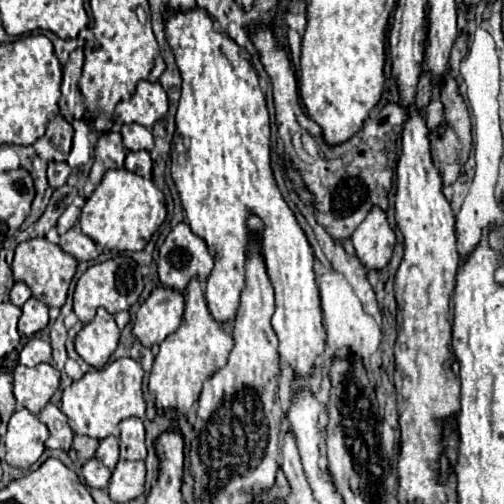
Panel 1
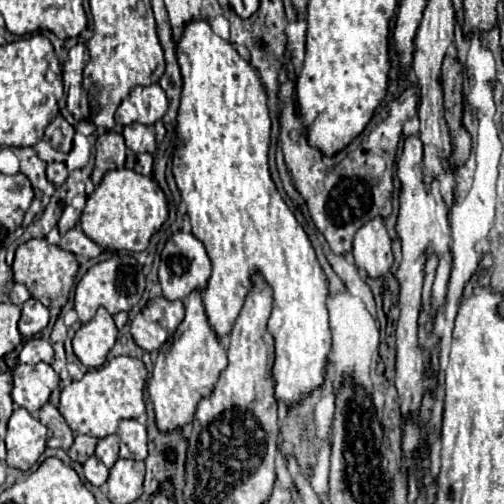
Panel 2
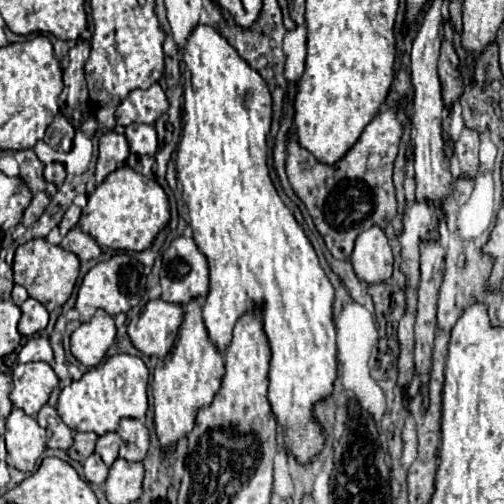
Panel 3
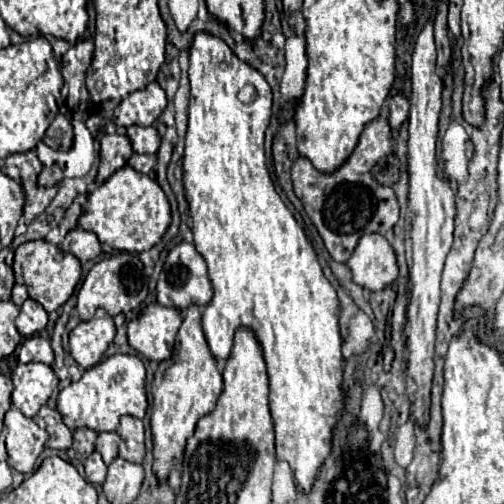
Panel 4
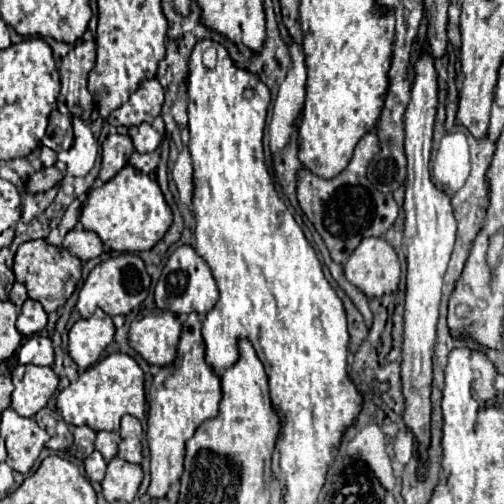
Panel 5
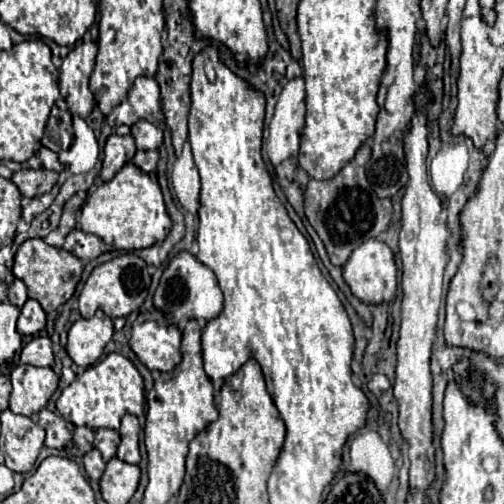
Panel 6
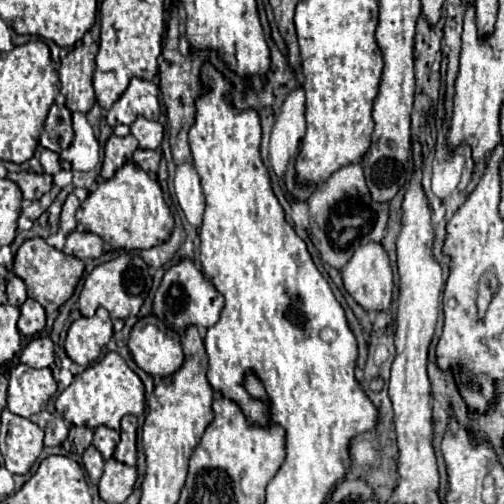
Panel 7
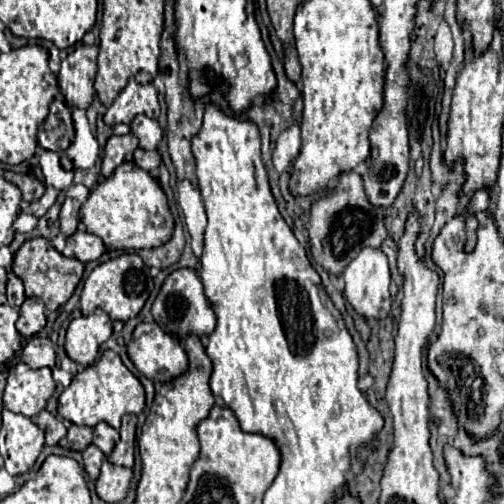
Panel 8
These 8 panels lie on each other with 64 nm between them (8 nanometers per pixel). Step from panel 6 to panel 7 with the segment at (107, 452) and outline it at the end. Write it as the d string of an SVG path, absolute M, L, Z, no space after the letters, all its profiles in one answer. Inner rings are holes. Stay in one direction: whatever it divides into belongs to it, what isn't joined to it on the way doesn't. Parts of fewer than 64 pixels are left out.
M98 426L94 430L94 446L100 450L100 454L104 456L104 460L110 460L114 454L116 444L120 442L120 434L108 426Z

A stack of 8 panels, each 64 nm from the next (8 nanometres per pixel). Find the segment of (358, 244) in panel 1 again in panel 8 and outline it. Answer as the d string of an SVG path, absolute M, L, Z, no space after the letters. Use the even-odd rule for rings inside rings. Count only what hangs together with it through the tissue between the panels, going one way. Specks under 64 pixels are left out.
M362 248L362 252L346 266L342 278L346 284L346 300L350 302L356 314L366 320L382 320L390 314L390 270L388 258L382 250Z

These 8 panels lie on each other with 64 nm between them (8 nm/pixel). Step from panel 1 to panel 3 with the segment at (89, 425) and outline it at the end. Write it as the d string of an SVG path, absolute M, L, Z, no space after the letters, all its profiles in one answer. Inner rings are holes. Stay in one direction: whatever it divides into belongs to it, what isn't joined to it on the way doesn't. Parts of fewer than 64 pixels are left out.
M114 354L60 392L58 414L74 432L94 432L98 436L116 432L122 418L144 418L148 408L146 388L148 370L144 362L138 356Z

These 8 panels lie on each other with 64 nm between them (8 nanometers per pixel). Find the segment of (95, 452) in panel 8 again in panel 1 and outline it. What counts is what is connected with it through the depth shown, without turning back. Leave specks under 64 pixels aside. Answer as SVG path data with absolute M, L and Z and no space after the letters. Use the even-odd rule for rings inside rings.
M90 458L84 468L82 468L82 474L86 478L86 484L92 486L92 488L106 488L108 486L108 480L110 480L110 470L100 464L96 458Z

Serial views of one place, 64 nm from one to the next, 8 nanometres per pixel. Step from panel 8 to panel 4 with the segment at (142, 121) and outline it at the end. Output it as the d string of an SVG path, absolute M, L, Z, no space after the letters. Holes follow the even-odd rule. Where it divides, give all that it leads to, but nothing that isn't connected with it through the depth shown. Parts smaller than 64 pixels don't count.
M130 126L126 136L130 138L134 152L158 152L160 136L154 126Z

